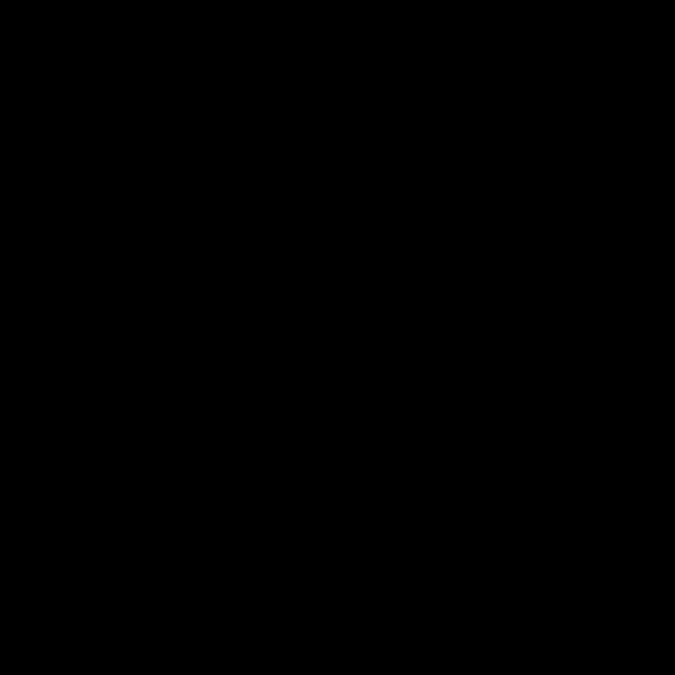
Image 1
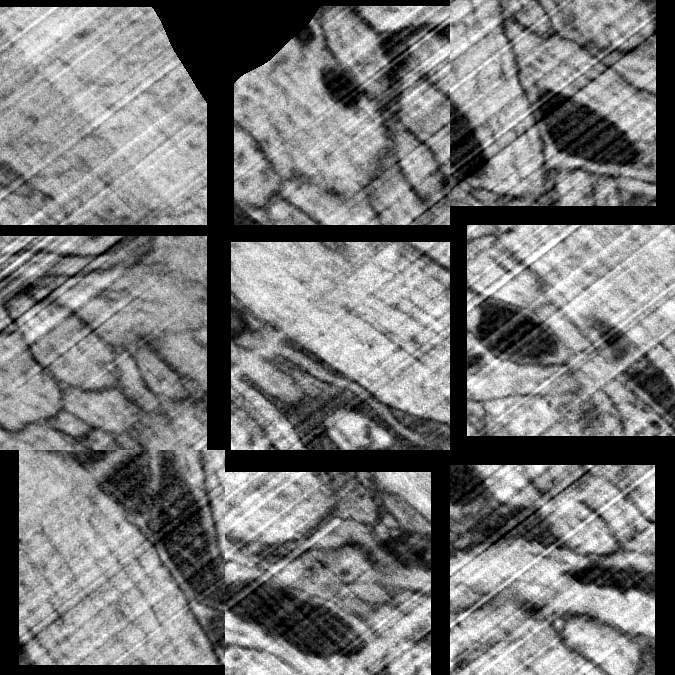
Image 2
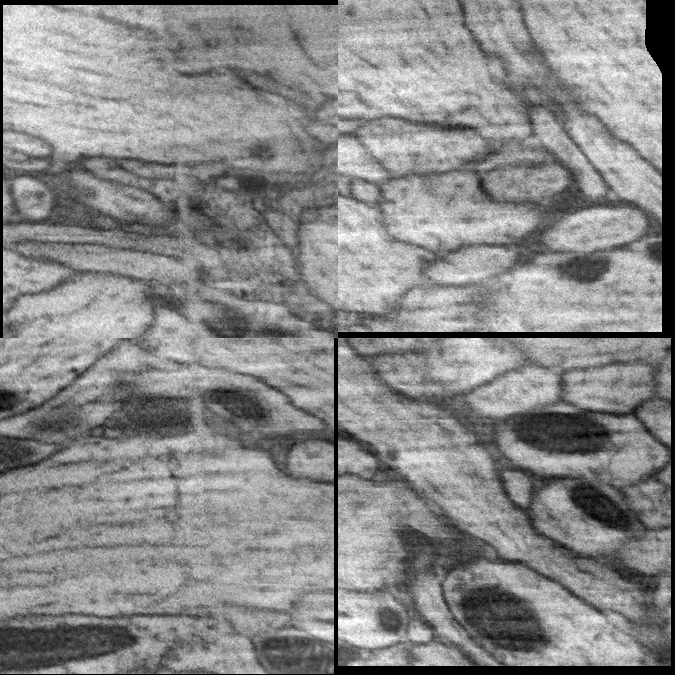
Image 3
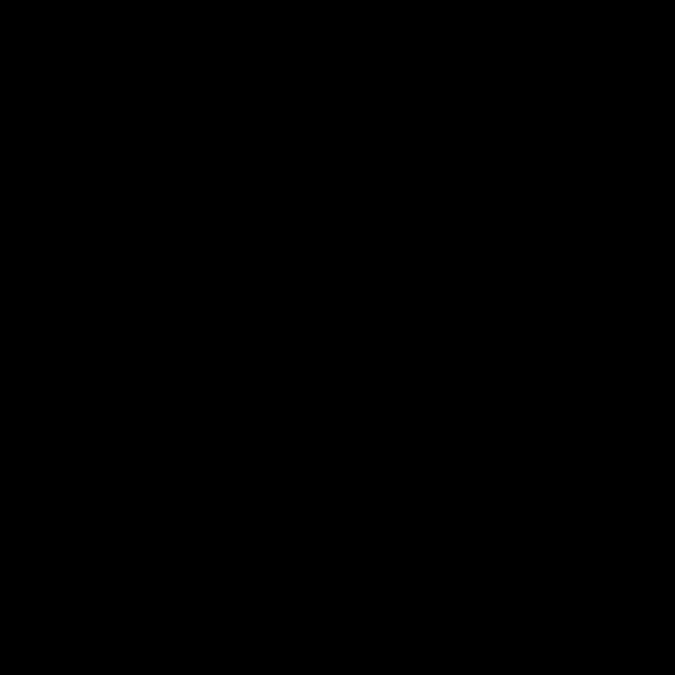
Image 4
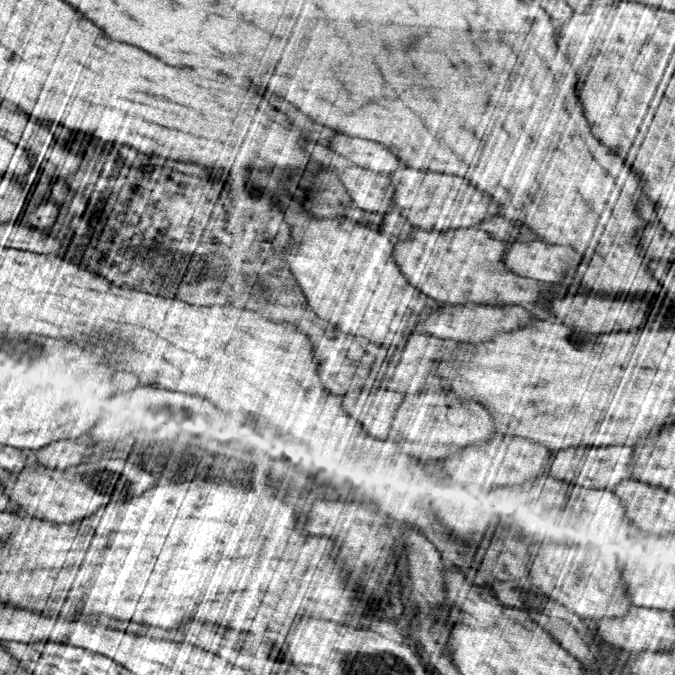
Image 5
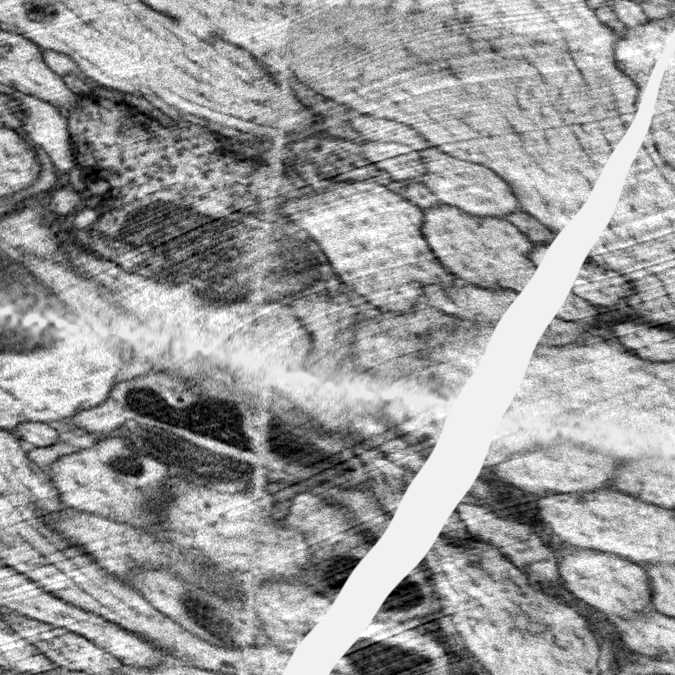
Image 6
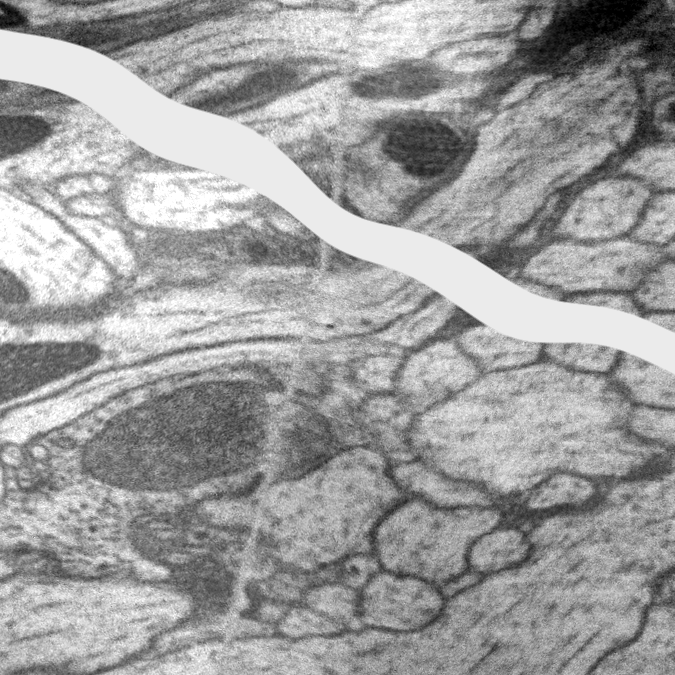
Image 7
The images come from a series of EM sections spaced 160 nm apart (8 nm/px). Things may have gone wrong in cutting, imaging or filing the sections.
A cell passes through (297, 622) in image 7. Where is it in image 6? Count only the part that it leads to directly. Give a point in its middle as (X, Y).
(376, 130)

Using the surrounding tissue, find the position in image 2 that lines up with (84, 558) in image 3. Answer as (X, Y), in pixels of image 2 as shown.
(83, 651)

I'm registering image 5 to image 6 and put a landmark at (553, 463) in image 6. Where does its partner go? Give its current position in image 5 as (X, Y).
(463, 451)

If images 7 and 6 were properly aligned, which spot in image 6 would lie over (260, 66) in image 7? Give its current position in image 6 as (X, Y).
(159, 596)

